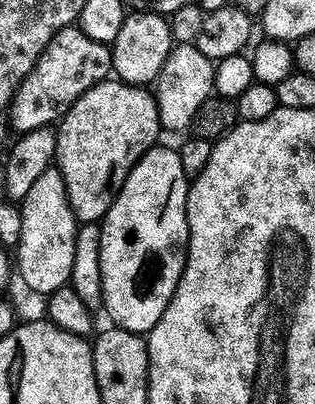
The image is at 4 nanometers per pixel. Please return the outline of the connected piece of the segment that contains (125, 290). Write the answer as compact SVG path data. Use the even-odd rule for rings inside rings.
M158 145L129 175L103 220L101 245L104 310L118 328L148 336L177 295L189 258L191 175L169 147Z

